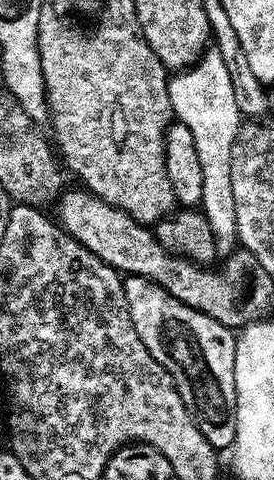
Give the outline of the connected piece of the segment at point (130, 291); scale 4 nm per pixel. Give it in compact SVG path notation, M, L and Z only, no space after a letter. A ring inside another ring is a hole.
M126 275L122 281L122 288L128 301L128 313L140 341L164 365L164 369L172 377L184 405L198 424L200 433L208 437L208 441L216 449L233 448L236 437L236 335L231 328L220 325L212 317L184 305L176 297L167 293L159 283L145 279L139 275Z

